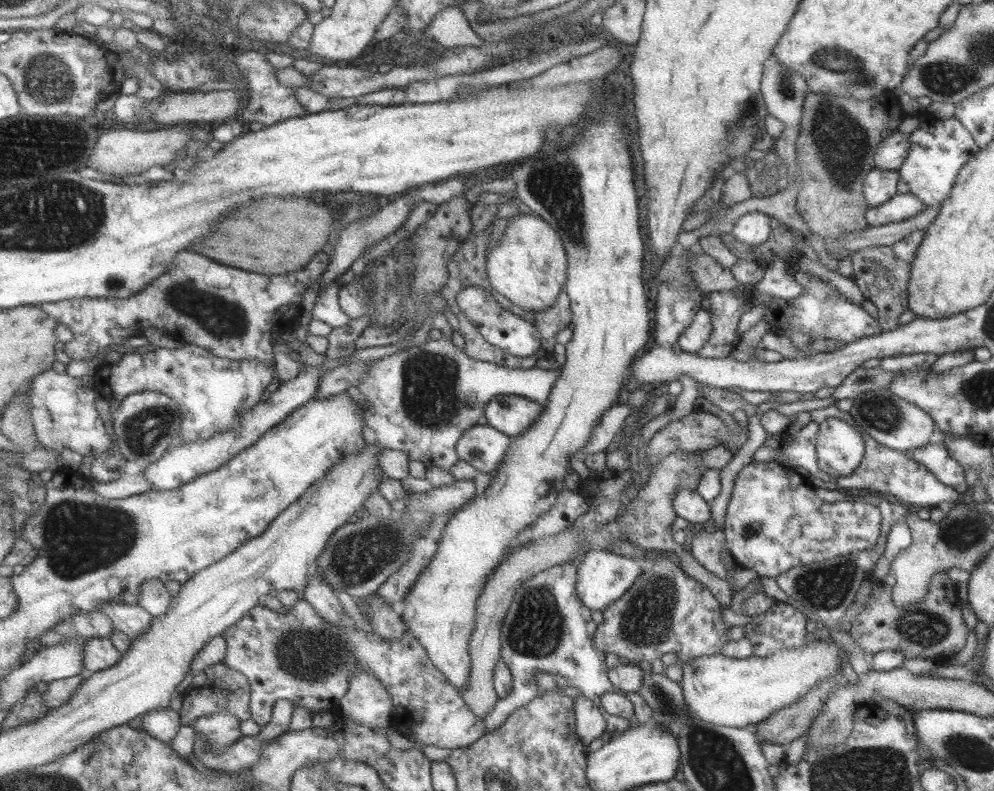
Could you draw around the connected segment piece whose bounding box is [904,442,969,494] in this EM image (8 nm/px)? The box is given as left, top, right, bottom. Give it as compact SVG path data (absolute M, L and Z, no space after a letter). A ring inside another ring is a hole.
M942 442L940 444L929 443L923 448L911 449L904 453L910 459L916 460L916 463L924 465L928 471L932 471L941 483L956 489L959 493L968 492L969 486L964 477L964 468L950 455L948 447L945 447Z

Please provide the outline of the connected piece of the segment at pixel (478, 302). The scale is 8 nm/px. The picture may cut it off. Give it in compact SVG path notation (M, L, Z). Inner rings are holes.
M468 287L459 295L458 303L491 344L520 357L535 356L543 348L541 331L532 322L506 311L486 288Z

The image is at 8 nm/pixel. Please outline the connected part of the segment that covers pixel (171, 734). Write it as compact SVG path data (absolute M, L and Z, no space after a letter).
M172 707L158 708L149 712L144 715L144 722L146 731L167 743L172 743L185 725L181 712Z

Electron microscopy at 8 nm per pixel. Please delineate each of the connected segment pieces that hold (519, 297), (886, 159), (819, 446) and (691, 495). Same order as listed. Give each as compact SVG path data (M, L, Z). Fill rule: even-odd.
M534 211L532 214L514 212L510 219L512 223L508 225L508 233L489 256L492 284L525 310L547 311L559 303L560 294L567 288L570 280L571 261L567 244L560 232Z
M896 131L880 142L874 153L874 167L898 169L908 156L910 134Z
M831 416L818 427L815 444L818 468L826 473L828 479L852 474L861 463L865 452L865 443L859 429L849 421Z
M680 488L672 500L677 516L698 524L708 523L710 520L712 516L710 505L697 491L684 490L684 488Z

